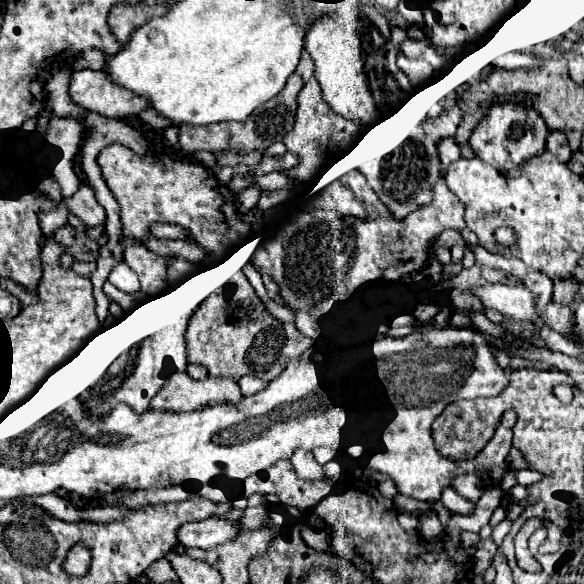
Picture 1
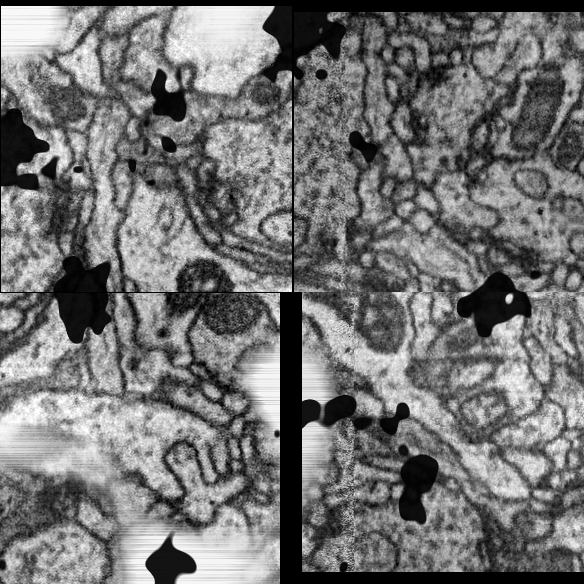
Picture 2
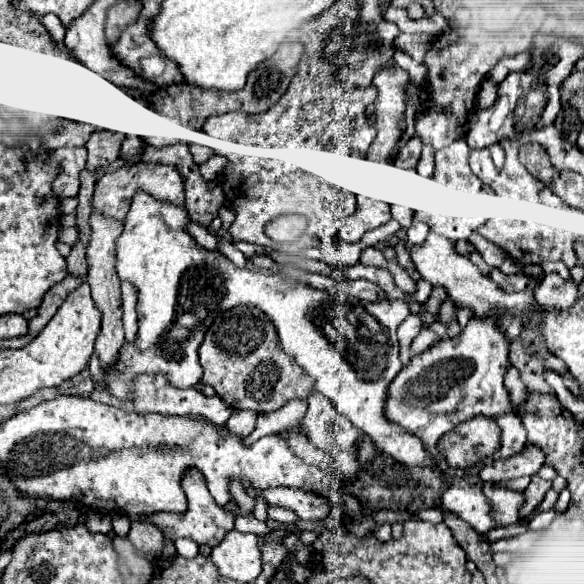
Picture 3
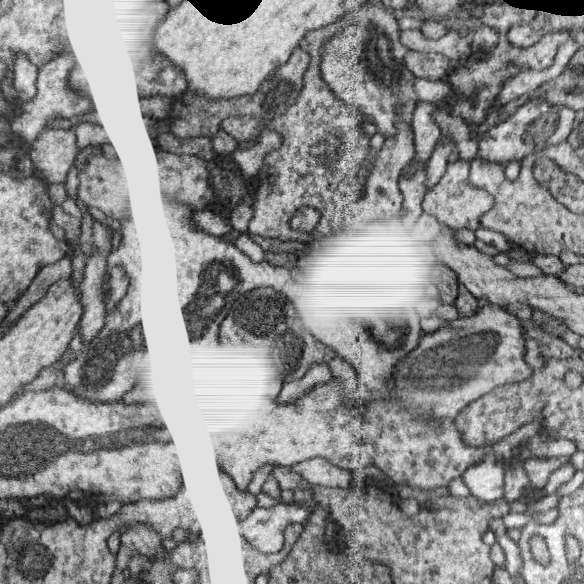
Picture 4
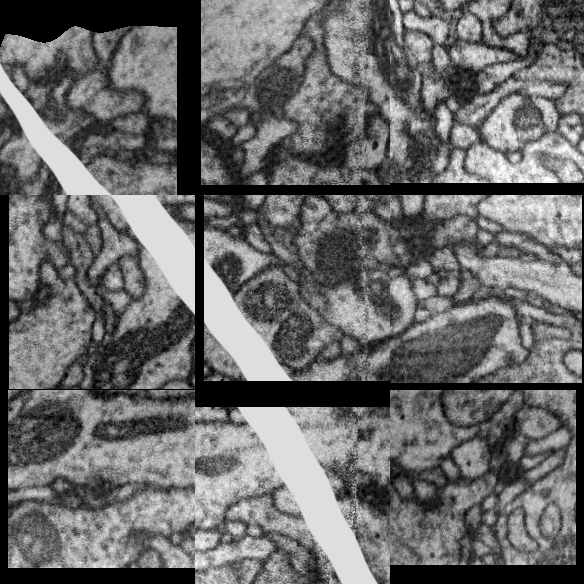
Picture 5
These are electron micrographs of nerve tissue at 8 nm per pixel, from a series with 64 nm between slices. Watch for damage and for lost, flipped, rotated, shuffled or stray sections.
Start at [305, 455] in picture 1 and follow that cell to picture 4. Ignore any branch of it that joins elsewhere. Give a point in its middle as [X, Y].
[318, 472]

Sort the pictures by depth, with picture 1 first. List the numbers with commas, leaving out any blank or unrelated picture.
1, 5, 4, 3, 2

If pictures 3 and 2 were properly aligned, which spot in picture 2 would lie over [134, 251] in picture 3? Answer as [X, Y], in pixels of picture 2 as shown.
[136, 247]

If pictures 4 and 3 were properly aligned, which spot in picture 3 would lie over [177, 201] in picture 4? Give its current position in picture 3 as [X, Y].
[160, 209]

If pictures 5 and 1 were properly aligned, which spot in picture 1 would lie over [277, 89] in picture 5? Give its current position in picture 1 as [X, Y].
[274, 122]

